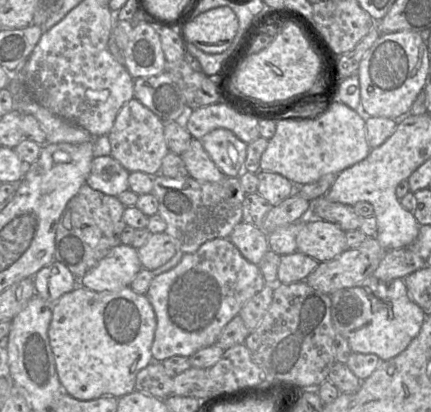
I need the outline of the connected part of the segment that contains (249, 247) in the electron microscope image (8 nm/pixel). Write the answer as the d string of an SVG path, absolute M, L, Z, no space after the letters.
M243 221L235 226L229 239L245 259L256 265L269 250L268 234L262 228Z

